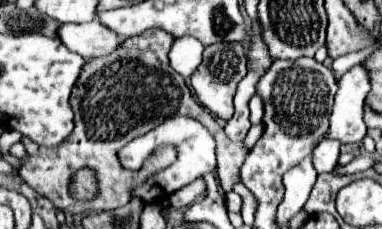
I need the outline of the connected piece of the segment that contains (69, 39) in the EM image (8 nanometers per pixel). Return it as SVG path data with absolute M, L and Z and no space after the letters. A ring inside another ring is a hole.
M98 19L88 23L66 23L58 27L58 39L66 45L66 49L82 55L84 59L100 57L112 53L122 39L110 29L106 29Z

